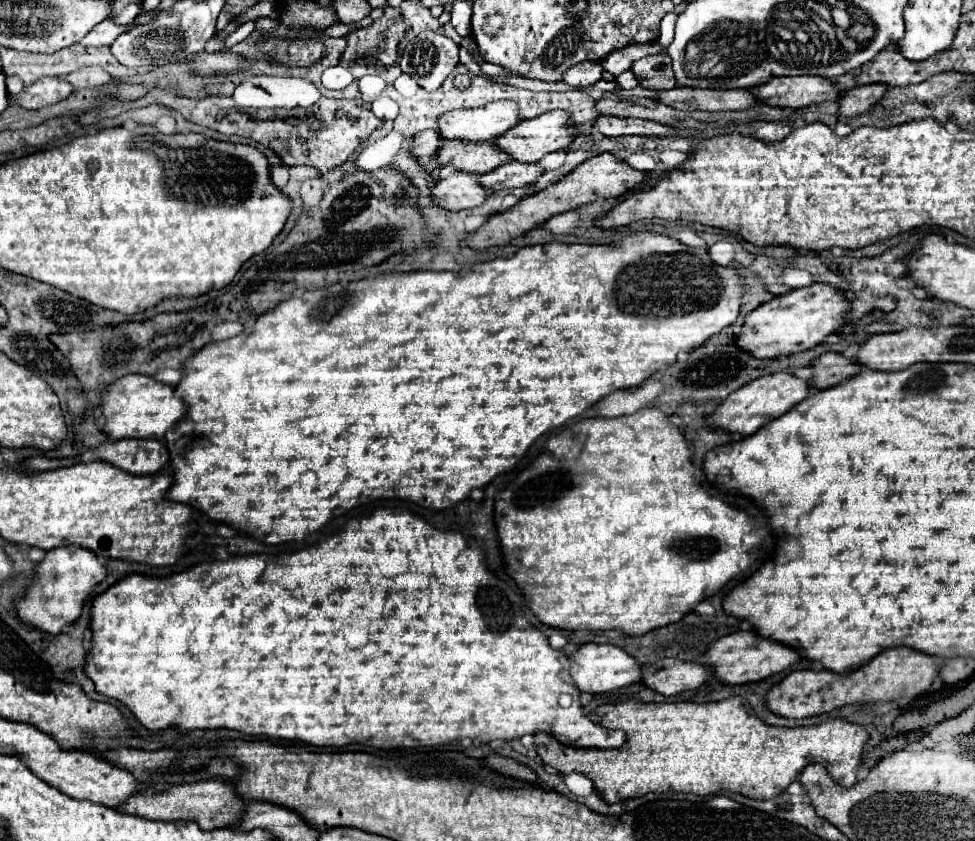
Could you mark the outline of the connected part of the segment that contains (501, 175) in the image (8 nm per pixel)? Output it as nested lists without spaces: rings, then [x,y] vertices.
[[[510,160],[494,168],[492,172],[478,176],[478,184],[486,188],[486,194],[492,194],[492,192],[498,192],[498,188],[510,190],[510,188],[534,184],[542,176],[542,172],[544,170],[538,164],[522,164],[522,162]]]

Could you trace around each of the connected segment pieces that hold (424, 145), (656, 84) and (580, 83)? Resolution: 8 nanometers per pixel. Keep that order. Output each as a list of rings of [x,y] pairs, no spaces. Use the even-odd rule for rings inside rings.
[[[424,130],[414,136],[414,142],[410,144],[410,154],[416,158],[422,156],[434,156],[434,152],[440,148],[442,140],[438,140],[436,130]]]
[[[660,52],[656,56],[646,56],[638,62],[634,62],[632,72],[636,74],[638,82],[644,88],[650,90],[670,90],[676,86],[674,72],[672,72],[672,58],[666,52]]]
[[[582,62],[582,64],[576,64],[572,66],[566,76],[564,76],[564,82],[568,82],[570,86],[574,88],[586,88],[586,86],[592,86],[596,84],[598,80],[602,80],[602,66],[600,62]]]

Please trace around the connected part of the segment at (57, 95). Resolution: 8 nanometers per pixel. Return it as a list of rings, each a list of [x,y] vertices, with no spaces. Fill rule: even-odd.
[[[42,78],[36,80],[32,86],[22,88],[20,94],[12,96],[12,102],[26,110],[38,110],[42,106],[50,106],[68,98],[72,90],[72,84],[62,78]]]

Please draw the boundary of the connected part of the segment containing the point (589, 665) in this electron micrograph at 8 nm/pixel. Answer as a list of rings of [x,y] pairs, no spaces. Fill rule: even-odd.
[[[586,642],[576,652],[572,652],[568,658],[570,658],[570,676],[580,692],[602,694],[602,692],[630,686],[634,682],[640,682],[640,678],[642,678],[640,664],[632,656],[628,656],[624,650],[620,650],[612,644]]]

